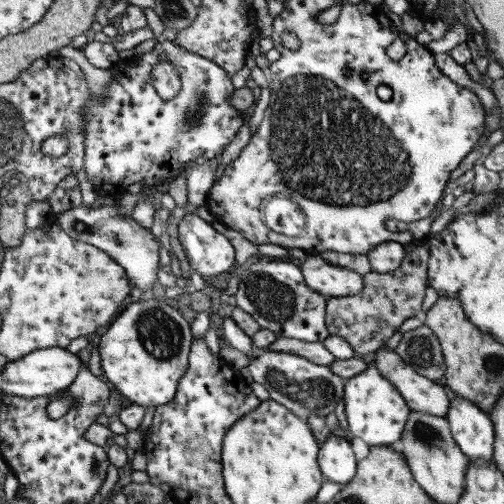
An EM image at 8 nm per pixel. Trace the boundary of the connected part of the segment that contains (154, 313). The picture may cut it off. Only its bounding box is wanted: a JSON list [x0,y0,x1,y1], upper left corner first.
[96,298,191,409]

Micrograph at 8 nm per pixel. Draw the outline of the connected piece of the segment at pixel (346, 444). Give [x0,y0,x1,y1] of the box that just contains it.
[317,435,356,484]

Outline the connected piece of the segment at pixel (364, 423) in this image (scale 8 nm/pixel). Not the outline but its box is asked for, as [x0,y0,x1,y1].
[342,361,410,447]

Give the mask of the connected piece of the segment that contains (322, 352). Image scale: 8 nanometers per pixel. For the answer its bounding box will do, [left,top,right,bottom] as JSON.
[251,337,334,366]

